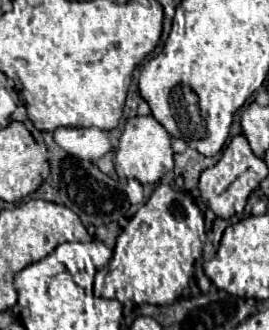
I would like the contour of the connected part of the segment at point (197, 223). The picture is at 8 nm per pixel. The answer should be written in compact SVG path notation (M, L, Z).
M159 185L118 235L109 267L103 275L95 275L94 295L121 303L132 301L136 305L171 305L189 285L194 263L203 255L203 237L206 237L203 216L203 210L195 207L189 193Z

